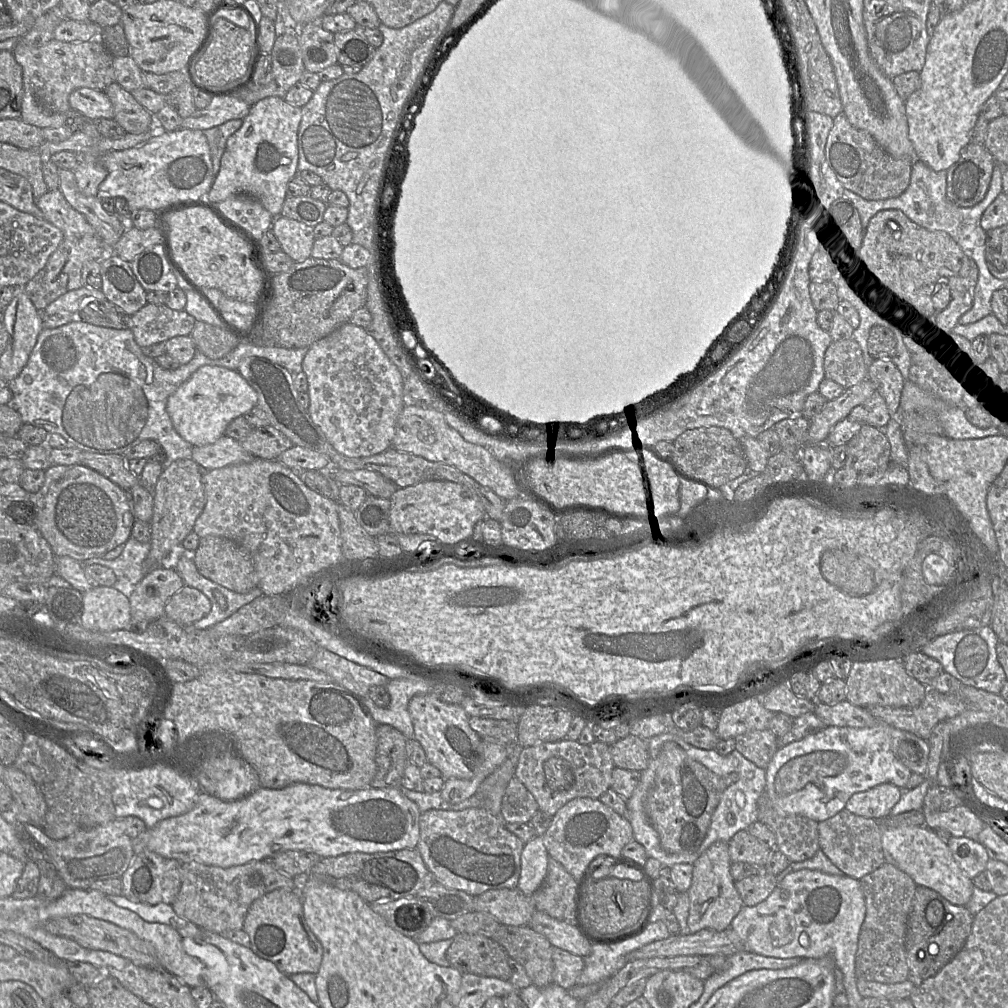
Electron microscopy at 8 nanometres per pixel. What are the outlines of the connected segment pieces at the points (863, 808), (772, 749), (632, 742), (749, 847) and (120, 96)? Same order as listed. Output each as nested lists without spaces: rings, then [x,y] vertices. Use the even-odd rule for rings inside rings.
[[[883,783],[853,794],[845,808],[858,816],[882,820],[890,815],[901,795],[902,789],[891,783]]]
[[[770,729],[746,732],[738,735],[735,741],[736,750],[764,770],[778,750],[777,737]]]
[[[631,734],[610,745],[610,753],[617,768],[643,771],[649,764],[648,741]]]
[[[740,830],[729,841],[729,854],[731,862],[745,862],[765,867],[773,851],[747,830]]]
[[[117,82],[104,90],[114,110],[114,120],[127,133],[140,134],[155,126],[154,115],[141,106],[132,94]]]

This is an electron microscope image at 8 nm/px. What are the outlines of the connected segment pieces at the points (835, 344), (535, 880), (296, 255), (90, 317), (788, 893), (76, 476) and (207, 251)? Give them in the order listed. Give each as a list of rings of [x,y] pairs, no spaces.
[[[853,339],[833,341],[824,358],[825,378],[844,389],[859,384],[868,377],[860,345]]]
[[[536,836],[525,844],[521,854],[521,871],[517,888],[527,896],[542,884],[548,868],[549,854],[543,837]]]
[[[284,216],[274,217],[271,229],[284,253],[295,262],[311,257],[315,242],[314,227]]]
[[[107,299],[82,305],[76,317],[86,323],[101,327],[114,329],[131,328],[131,317]]]
[[[801,869],[787,874],[771,894],[755,906],[741,908],[731,923],[749,952],[774,958],[823,958],[832,956],[836,967],[843,973],[843,985],[849,1007],[856,1007],[863,997],[856,987],[855,958],[866,906],[859,880],[846,875],[826,874],[818,870]]]
[[[52,465],[45,470],[45,481],[40,490],[29,494],[29,501],[34,505],[33,525],[46,539],[56,557],[69,556],[77,561],[103,557],[132,537],[135,517],[128,504],[128,491],[85,465]]]
[[[202,207],[170,212],[162,221],[175,261],[195,283],[217,289],[231,299],[253,302],[261,287],[261,276],[250,260],[250,246],[243,238]]]

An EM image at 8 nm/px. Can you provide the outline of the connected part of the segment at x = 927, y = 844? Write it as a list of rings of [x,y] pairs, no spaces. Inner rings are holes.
[[[927,826],[884,828],[882,847],[885,862],[906,873],[917,886],[934,890],[956,906],[966,906],[969,902],[974,884],[953,858],[947,841],[941,839],[934,830]]]

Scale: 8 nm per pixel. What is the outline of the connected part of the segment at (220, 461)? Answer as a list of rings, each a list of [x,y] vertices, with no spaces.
[[[223,435],[215,443],[193,446],[191,457],[203,470],[248,463],[256,459],[237,441]]]

